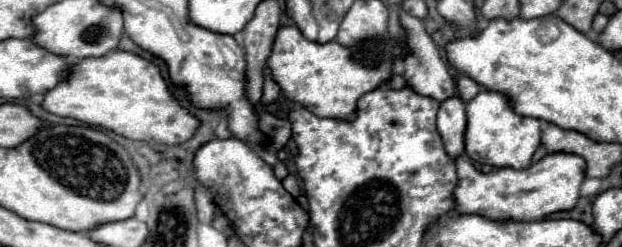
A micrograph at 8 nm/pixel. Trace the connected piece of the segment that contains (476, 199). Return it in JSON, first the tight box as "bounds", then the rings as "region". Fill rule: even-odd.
{"bounds":[453,154,585,222],"region":[[[547,154],[537,164],[525,170],[501,168],[489,174],[479,172],[467,156],[455,160],[459,170],[459,182],[453,192],[457,214],[479,214],[489,220],[515,220],[515,222],[535,222],[553,212],[571,210],[579,200],[579,186],[585,178],[585,160],[575,154]]]}

